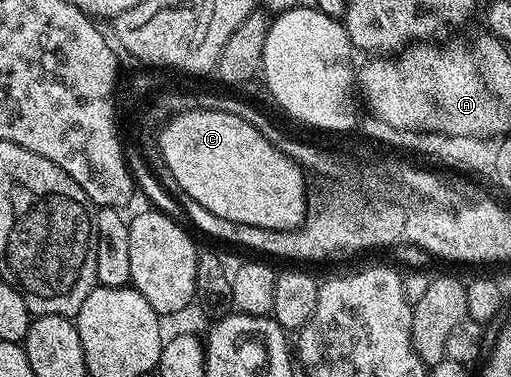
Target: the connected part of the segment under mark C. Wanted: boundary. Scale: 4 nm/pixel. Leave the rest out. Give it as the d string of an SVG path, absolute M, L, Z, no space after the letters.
M193 109L185 110L182 113L174 115L157 133L157 150L163 158L163 164L168 172L176 178L176 184L188 194L188 196L199 201L209 212L215 213L216 216L226 217L230 221L238 221L244 225L255 225L258 228L292 230L296 229L306 219L308 211L308 194L306 196L306 182L302 167L298 166L284 152L278 151L270 143L269 137L259 127L252 125L239 116L234 116L230 112L220 112L219 110Z

